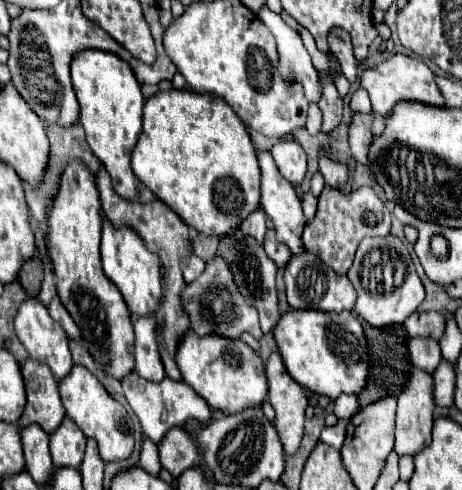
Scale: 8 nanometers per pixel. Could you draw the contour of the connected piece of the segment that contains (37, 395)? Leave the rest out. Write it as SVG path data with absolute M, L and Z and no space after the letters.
M29 358L23 366L23 380L27 390L27 406L19 418L19 424L37 422L45 432L53 432L65 418L65 408L57 390L57 380L53 378L49 366Z

